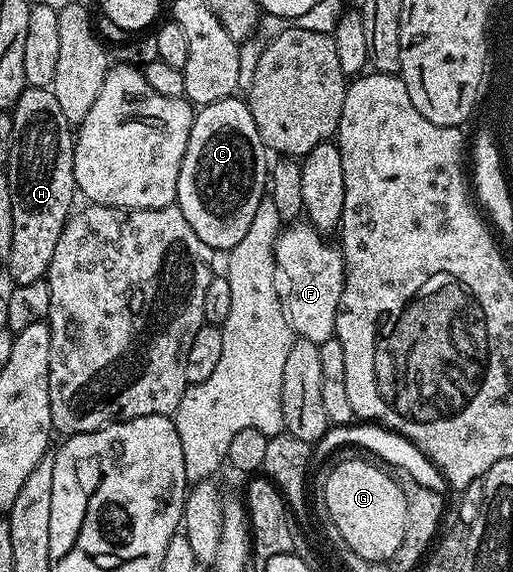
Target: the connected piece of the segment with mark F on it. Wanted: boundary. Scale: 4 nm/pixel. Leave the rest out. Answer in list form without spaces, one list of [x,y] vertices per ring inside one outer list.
[[[293,222],[282,231],[277,238],[277,245],[273,251],[275,262],[275,290],[282,293],[281,307],[285,310],[285,317],[293,327],[294,337],[310,340],[322,344],[335,336],[335,314],[339,310],[339,298],[343,294],[345,281],[345,259],[340,247],[333,244],[332,239],[326,238],[308,222]]]

